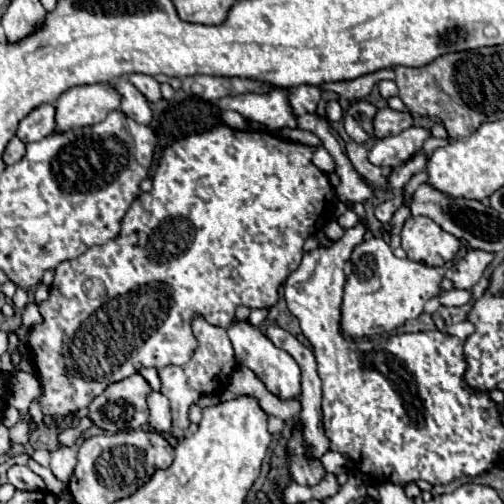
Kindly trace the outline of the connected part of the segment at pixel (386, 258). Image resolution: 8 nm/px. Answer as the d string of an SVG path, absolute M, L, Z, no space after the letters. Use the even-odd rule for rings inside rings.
M371 237L357 245L353 249L351 261L355 265L355 271L345 283L341 305L341 327L343 333L351 339L391 333L405 321L417 319L423 313L425 303L441 291L441 267L431 267L411 259L399 259L381 237Z

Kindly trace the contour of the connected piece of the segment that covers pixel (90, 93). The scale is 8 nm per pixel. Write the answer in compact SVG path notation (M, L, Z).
M111 83L79 85L67 89L55 101L55 131L67 133L105 119L107 113L119 107L121 95Z

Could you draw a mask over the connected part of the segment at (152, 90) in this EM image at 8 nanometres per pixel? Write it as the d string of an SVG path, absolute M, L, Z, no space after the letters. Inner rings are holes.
M133 73L129 75L129 81L145 95L147 101L157 103L161 101L161 91L159 91L159 83L151 77L151 75L141 75L141 73Z

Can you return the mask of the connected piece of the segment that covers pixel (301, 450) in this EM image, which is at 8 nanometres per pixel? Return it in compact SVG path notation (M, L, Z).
M297 427L297 431L293 433L293 437L289 441L289 449L293 453L293 457L291 457L291 477L293 477L295 483L299 483L299 485L315 485L325 477L325 471L323 471L319 461L305 459L305 447L303 447L299 427Z

